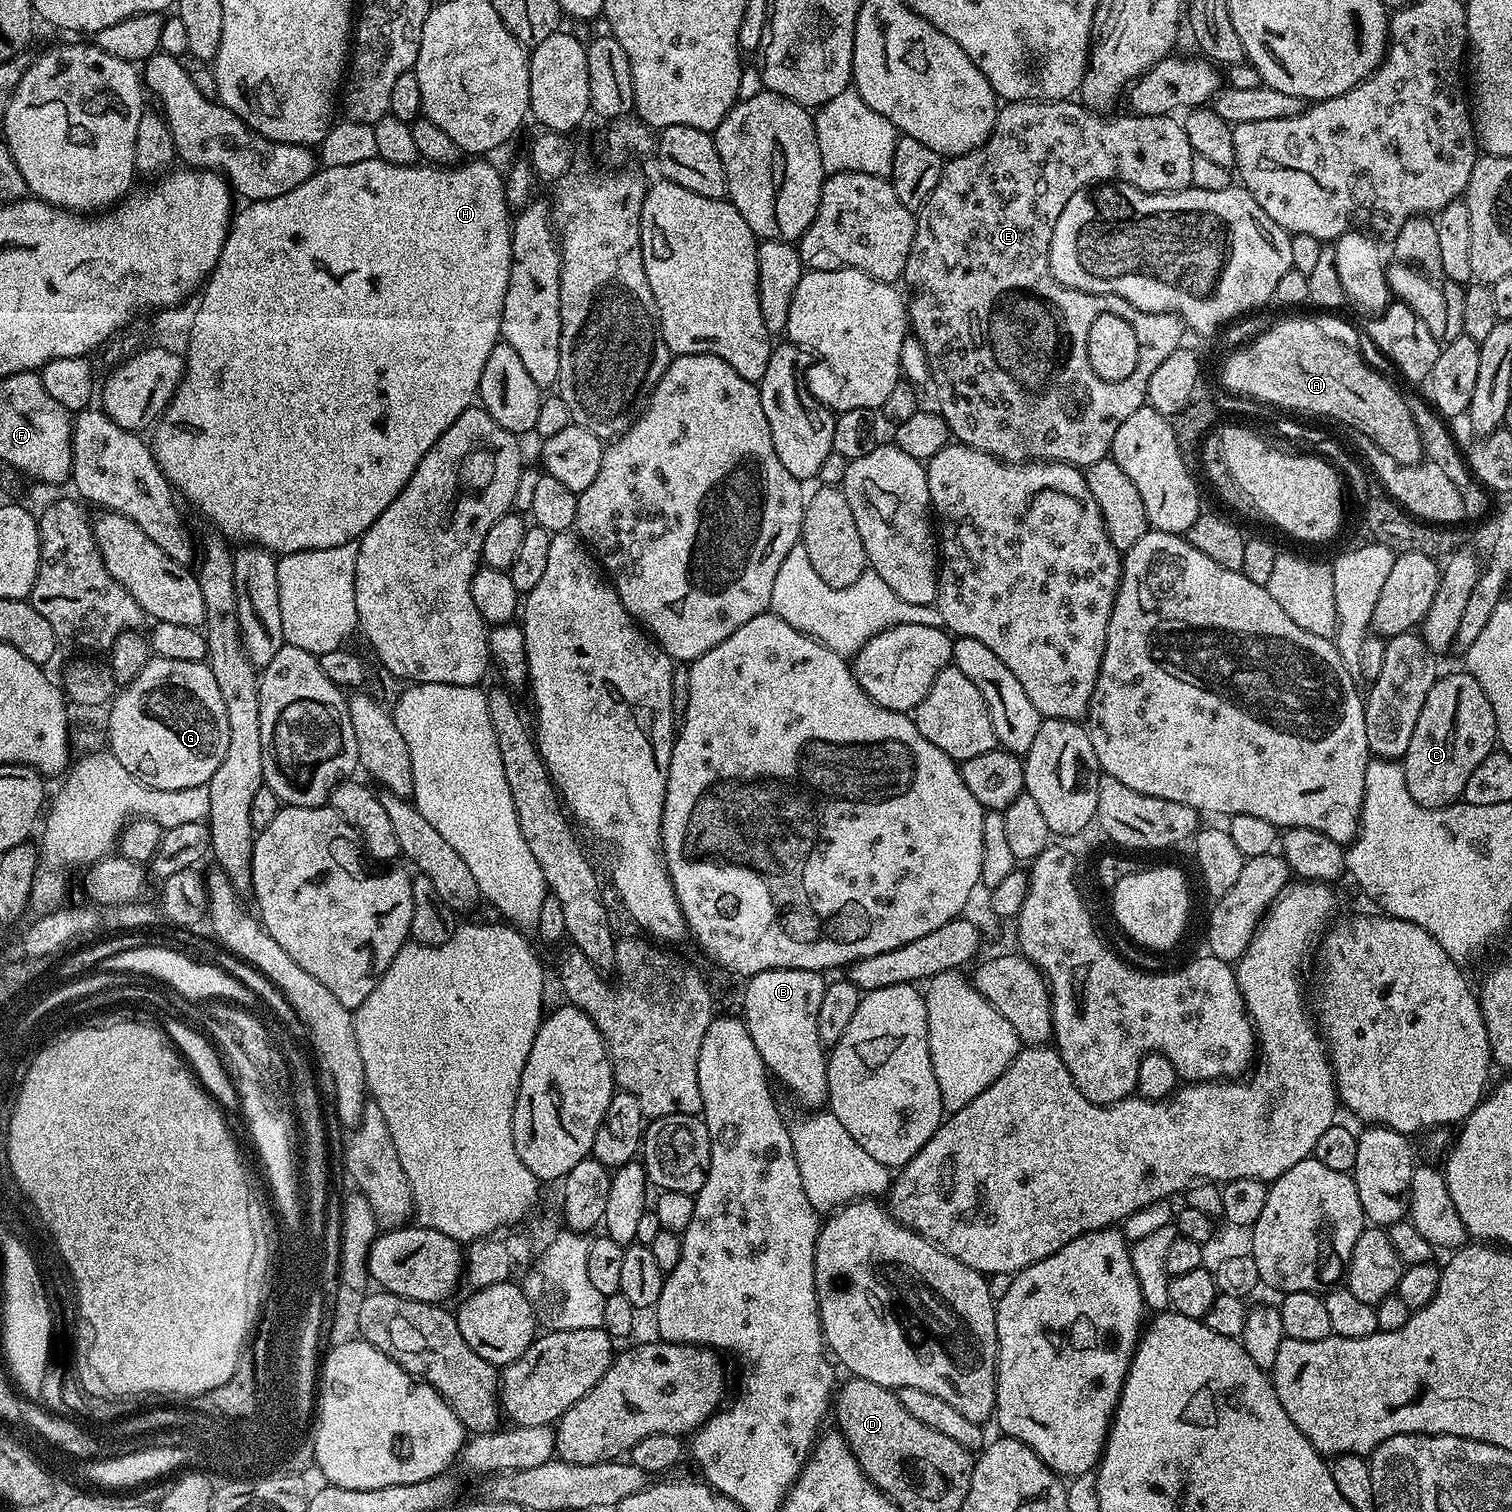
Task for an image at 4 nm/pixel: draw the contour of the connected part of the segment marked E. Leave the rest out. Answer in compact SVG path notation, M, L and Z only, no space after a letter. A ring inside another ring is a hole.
M1071 99L1066 100L1014 100L1005 103L1003 107L996 113L996 121L992 127L990 138L982 146L978 146L974 150L970 150L970 154L962 154L961 156L951 157L945 163L942 170L942 178L938 178L938 186L934 186L934 190L930 190L930 198L926 198L926 202L915 213L916 229L914 230L914 242L910 246L910 254L908 261L904 267L903 283L906 285L910 295L907 297L906 303L908 306L908 314L914 314L914 304L918 300L918 288L916 288L916 280L934 280L932 272L946 272L946 284L948 284L948 300L954 302L958 298L958 308L956 308L956 316L964 314L964 324L962 324L962 342L960 346L964 348L964 356L966 358L934 358L934 370L928 370L931 387L936 387L936 400L938 411L944 417L948 424L948 431L959 443L970 446L974 450L982 450L991 456L997 456L999 460L1006 460L1009 464L1023 464L1025 462L1055 462L1057 464L1072 464L1078 469L1086 469L1094 462L1105 459L1112 451L1112 443L1114 442L1114 434L1118 434L1118 426L1122 426L1122 422L1126 422L1126 418L1130 418L1130 414L1134 414L1134 410L1145 407L1148 399L1148 387L1150 386L1150 374L1154 374L1154 370L1158 370L1158 366L1162 366L1162 362L1166 362L1166 358L1170 358L1170 354L1174 354L1174 350L1178 350L1184 343L1184 335L1186 329L1183 320L1174 315L1172 312L1143 312L1134 306L1130 306L1130 302L1121 296L1095 296L1089 292L1082 290L1074 290L1062 286L1054 278L1054 274L1048 265L1048 255L1050 254L1050 238L1054 234L1054 226L1058 222L1058 214L1062 214L1062 210L1066 206L1066 202L1070 202L1070 198L1074 198L1074 194L1078 190L1087 188L1093 184L1103 184L1105 182L1119 182L1129 184L1143 192L1180 192L1183 188L1192 187L1192 175L1190 174L1191 167L1194 166L1194 153L1190 146L1190 138L1186 138L1186 130L1183 123L1175 115L1169 114L1166 116L1137 116L1135 114L1127 114L1128 116L1114 116L1110 120L1105 115L1099 112L1094 112L1090 108L1084 107L1083 103L1073 102ZM966 320L982 320L982 340L980 340L980 326L968 326Z

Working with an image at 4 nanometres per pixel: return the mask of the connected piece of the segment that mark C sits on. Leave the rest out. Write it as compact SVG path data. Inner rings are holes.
M1466 670L1441 675L1426 694L1422 714L1414 725L1410 746L1402 758L1406 790L1423 808L1444 808L1463 797L1470 774L1497 747L1494 706L1482 686Z

